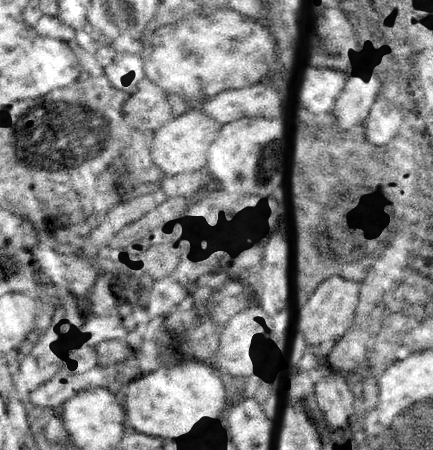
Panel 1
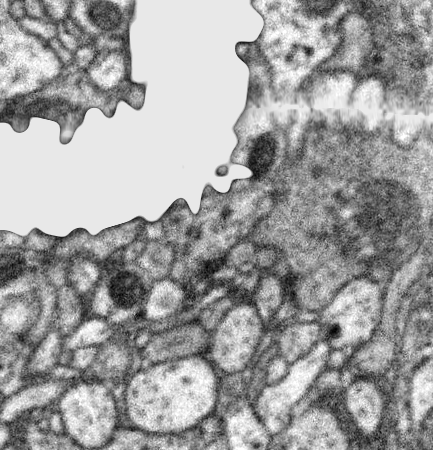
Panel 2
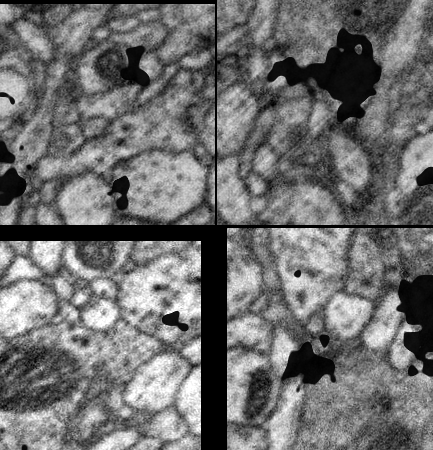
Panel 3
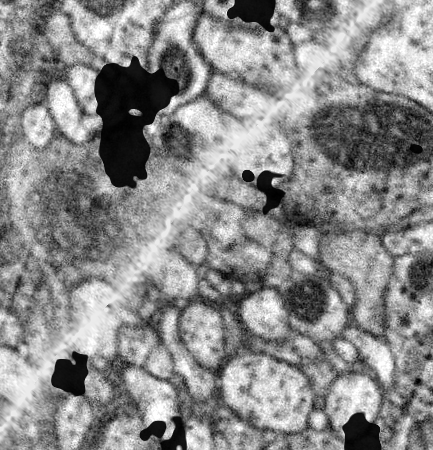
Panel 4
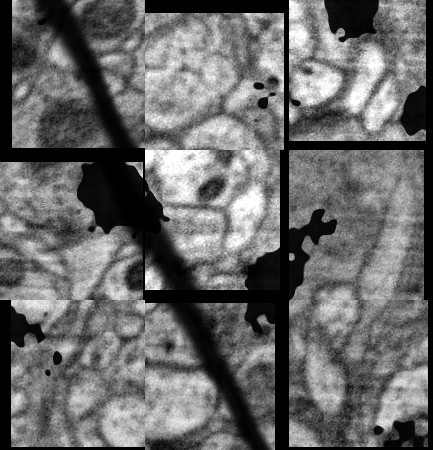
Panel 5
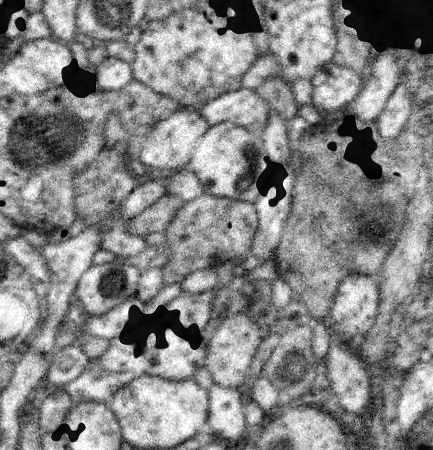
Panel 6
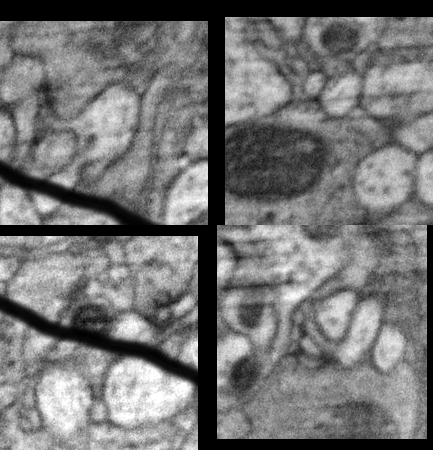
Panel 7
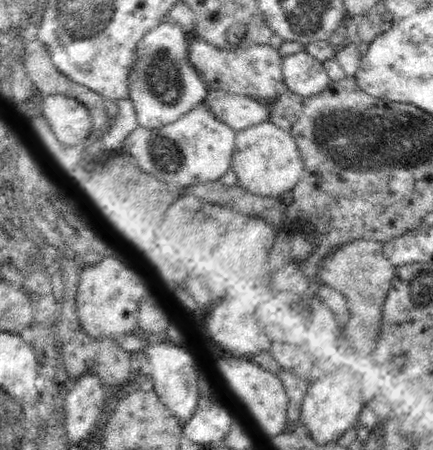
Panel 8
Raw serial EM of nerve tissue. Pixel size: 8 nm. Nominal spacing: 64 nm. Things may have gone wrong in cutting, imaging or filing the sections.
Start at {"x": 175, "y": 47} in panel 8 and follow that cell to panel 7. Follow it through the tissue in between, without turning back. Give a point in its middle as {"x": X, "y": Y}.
{"x": 249, "y": 307}

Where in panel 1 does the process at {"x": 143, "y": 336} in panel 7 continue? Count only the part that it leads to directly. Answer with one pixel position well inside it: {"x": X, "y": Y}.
{"x": 167, "y": 295}

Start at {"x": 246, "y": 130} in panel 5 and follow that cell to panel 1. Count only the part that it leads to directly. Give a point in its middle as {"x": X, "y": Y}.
{"x": 261, "y": 101}

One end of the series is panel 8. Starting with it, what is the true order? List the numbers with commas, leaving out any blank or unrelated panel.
8, 4, 7, 2, 1, 3, 6, 5

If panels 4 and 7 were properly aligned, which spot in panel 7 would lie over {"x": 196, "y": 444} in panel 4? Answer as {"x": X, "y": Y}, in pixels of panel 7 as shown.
{"x": 14, "y": 217}

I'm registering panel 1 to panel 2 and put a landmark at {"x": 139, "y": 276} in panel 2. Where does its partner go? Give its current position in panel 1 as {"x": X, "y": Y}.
{"x": 143, "y": 277}

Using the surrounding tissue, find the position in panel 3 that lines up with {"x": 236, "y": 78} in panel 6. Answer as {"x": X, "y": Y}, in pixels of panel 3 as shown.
{"x": 246, "y": 305}

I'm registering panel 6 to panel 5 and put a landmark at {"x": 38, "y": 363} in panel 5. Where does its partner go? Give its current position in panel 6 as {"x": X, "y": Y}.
{"x": 11, "y": 377}

